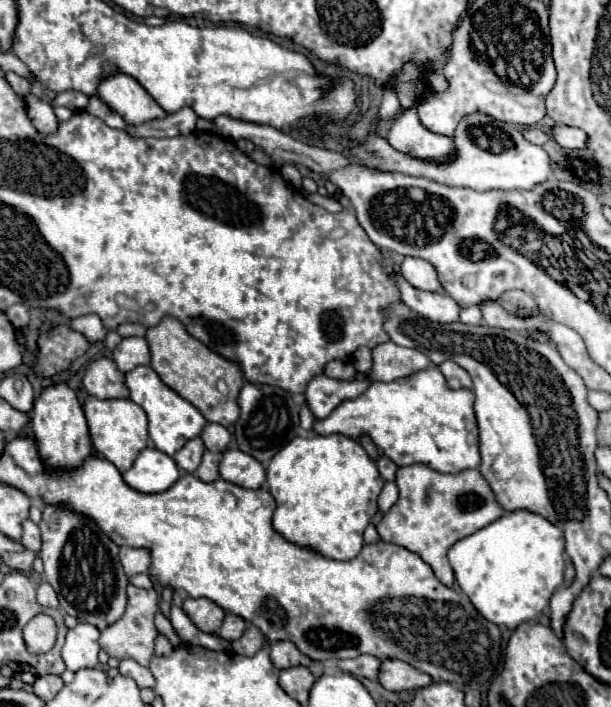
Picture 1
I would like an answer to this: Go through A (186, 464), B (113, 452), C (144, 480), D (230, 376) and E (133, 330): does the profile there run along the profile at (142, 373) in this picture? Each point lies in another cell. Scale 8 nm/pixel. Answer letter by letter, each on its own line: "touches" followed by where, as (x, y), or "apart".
A: touches (185, 444)
B: touches (147, 418)
C: touches (162, 451)
D: touches (178, 394)
E: apart

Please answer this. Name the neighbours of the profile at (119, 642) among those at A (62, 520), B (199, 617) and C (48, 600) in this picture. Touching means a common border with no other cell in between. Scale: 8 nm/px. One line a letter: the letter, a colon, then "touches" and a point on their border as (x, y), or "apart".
A: touches (124, 610)
B: apart
C: apart

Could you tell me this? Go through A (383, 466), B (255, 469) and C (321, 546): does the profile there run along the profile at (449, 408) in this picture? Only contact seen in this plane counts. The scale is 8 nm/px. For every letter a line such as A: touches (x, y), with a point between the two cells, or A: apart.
A: touches (390, 459)
B: apart
C: touches (336, 433)

